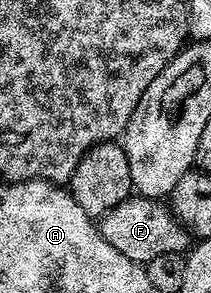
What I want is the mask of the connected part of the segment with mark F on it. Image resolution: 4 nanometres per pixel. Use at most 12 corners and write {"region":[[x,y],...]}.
{"region":[[148,196],[100,217],[103,238],[142,266],[184,253],[189,232]]}

